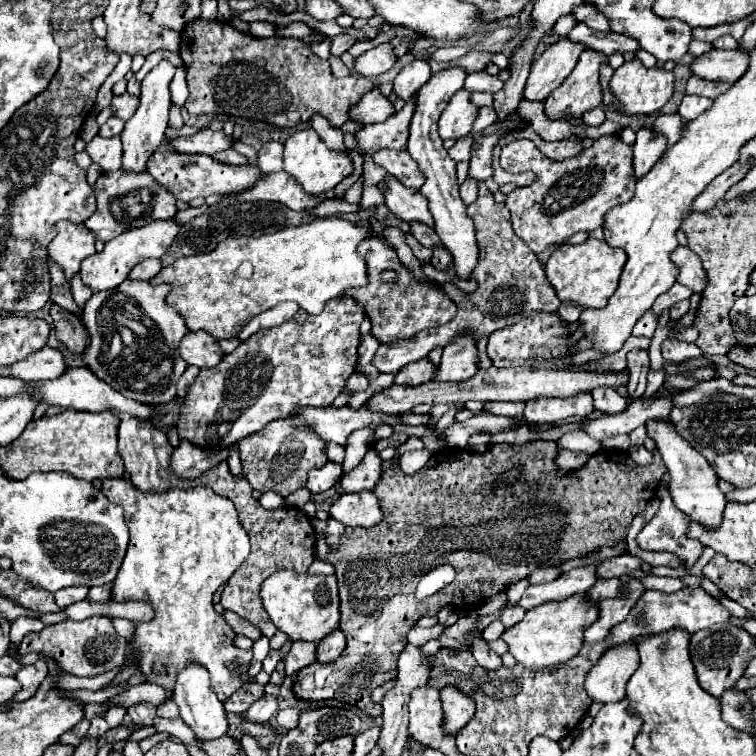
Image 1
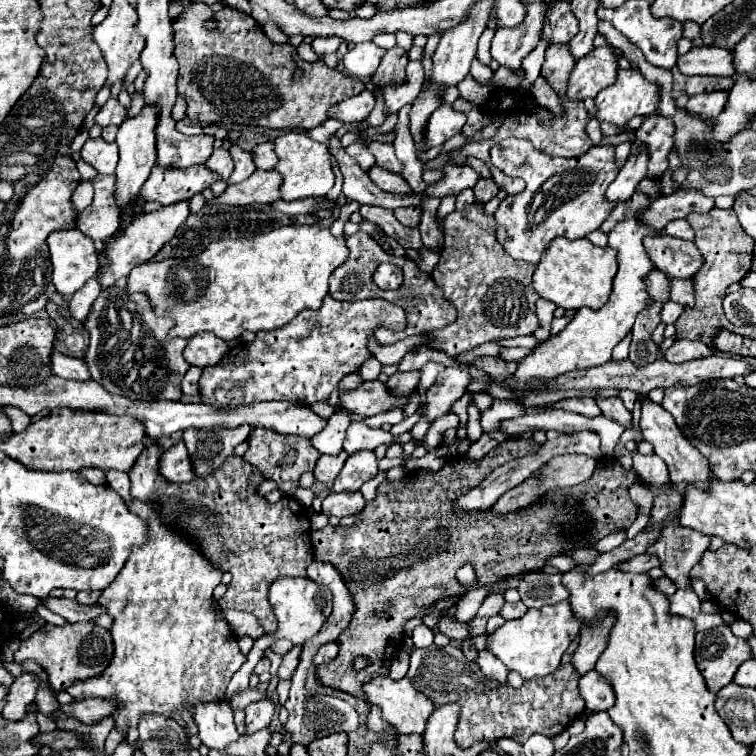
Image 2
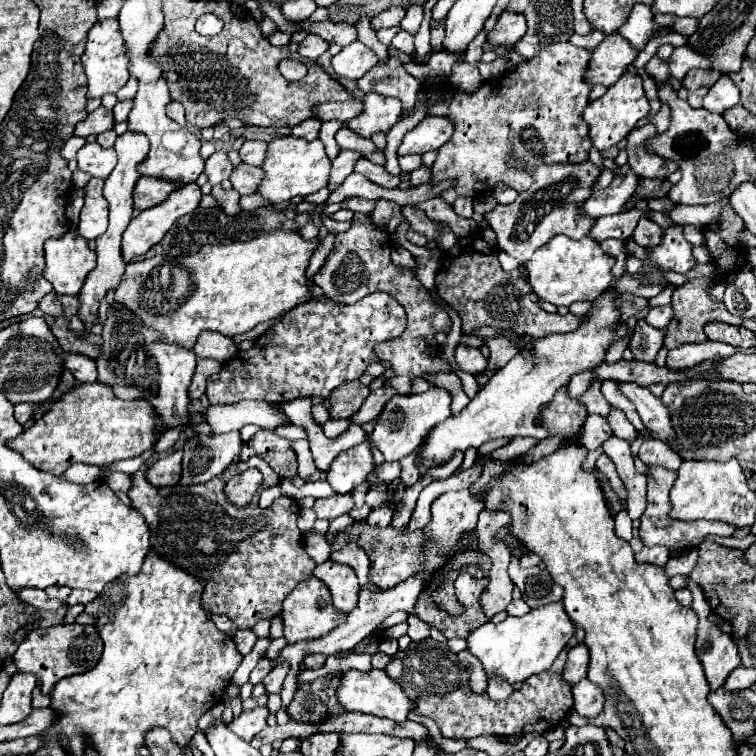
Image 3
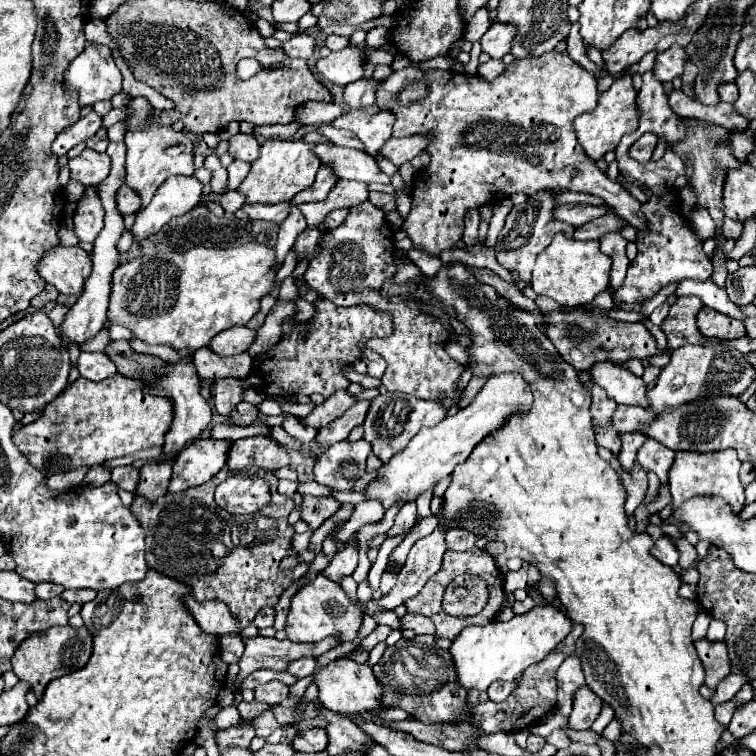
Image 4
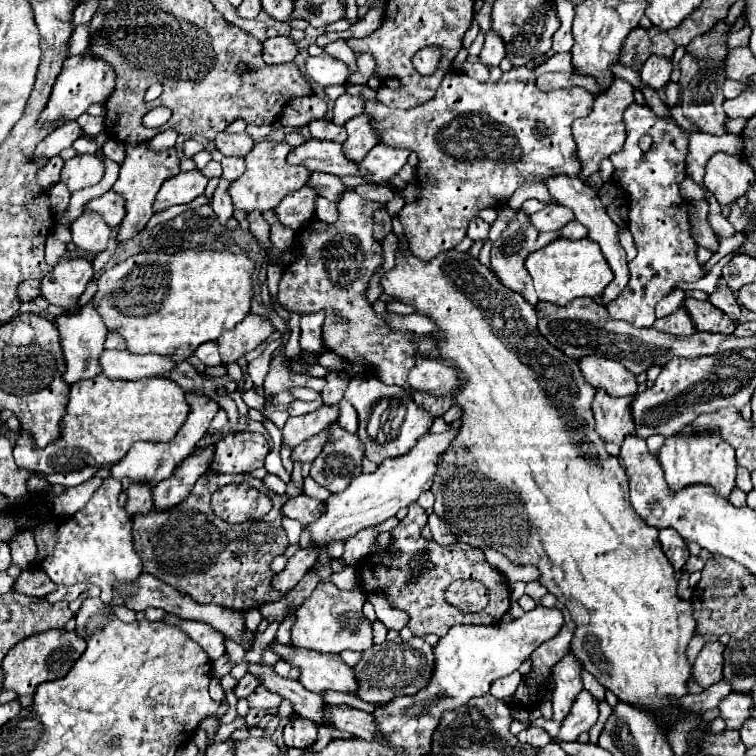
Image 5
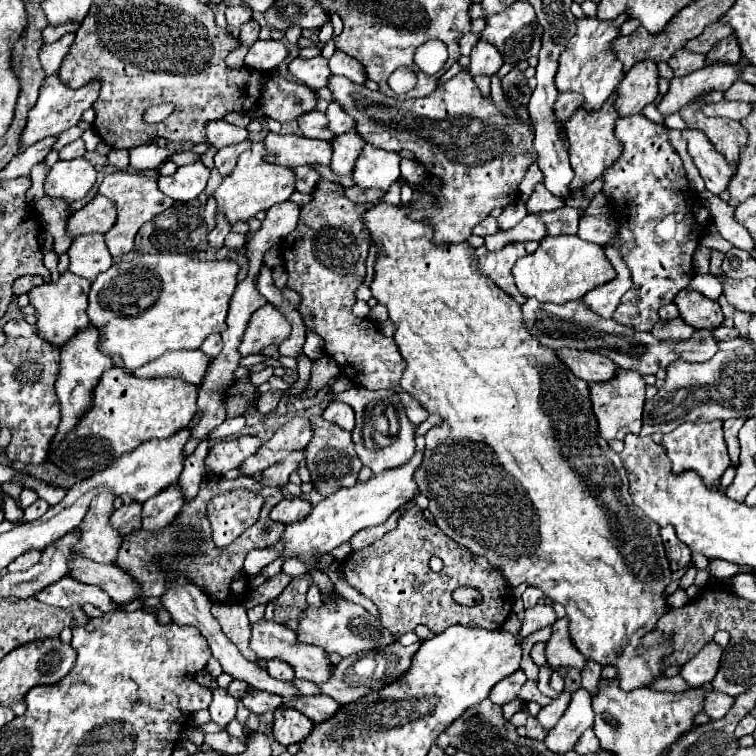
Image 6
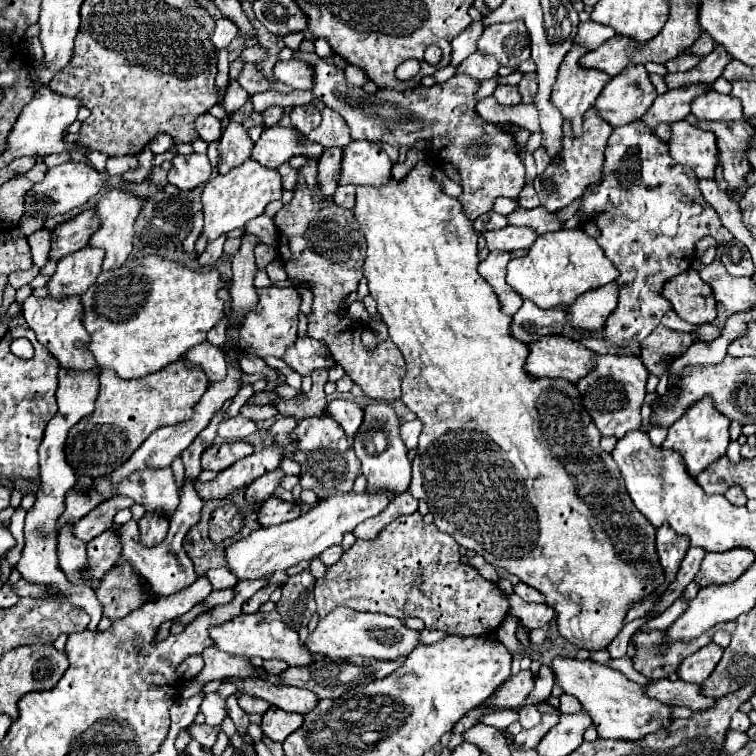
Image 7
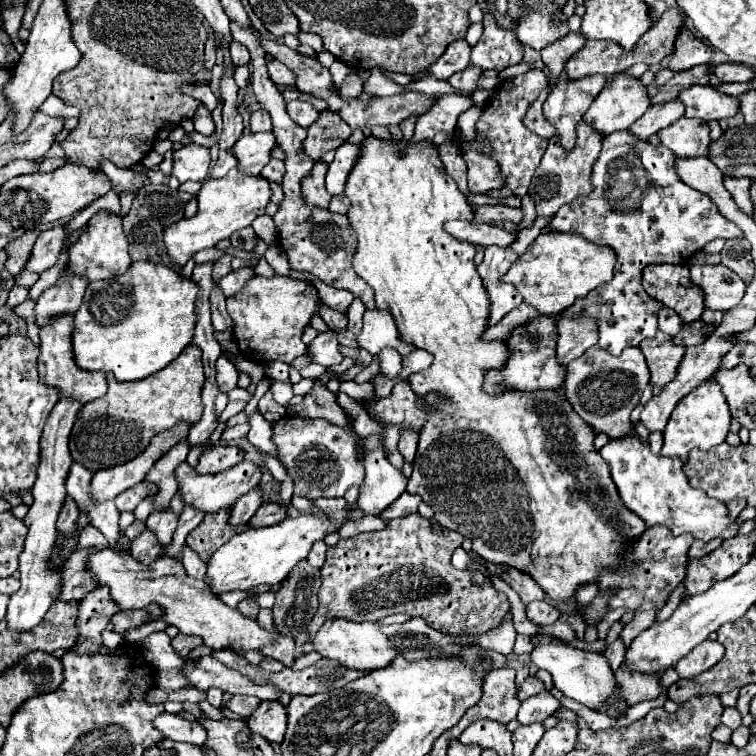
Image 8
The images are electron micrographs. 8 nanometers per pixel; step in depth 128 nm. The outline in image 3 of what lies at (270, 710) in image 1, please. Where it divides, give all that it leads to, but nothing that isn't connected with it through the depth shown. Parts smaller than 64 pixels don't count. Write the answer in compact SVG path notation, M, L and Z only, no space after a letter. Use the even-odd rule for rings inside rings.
M264 706L246 710L238 718L234 718L228 724L228 728L232 728L232 732L236 732L242 740L252 742L252 738L266 726L266 718L268 718L268 708L264 708Z

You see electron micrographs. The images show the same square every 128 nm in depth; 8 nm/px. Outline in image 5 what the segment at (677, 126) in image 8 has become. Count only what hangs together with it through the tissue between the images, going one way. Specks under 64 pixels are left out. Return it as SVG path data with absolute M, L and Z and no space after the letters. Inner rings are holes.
M716 152L706 162L704 186L716 196L720 204L730 204L744 196L746 188L754 182L754 172L748 162L738 154Z

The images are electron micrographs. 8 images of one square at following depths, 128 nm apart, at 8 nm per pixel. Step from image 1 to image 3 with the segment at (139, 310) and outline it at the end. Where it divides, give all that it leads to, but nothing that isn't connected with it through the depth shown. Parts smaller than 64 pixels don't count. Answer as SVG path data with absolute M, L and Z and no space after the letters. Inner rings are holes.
M116 304L108 306L102 330L102 356L98 364L98 380L114 386L114 392L122 400L132 400L144 396L168 424L168 428L188 428L190 426L190 402L188 384L196 370L196 354L192 350L158 342L158 332L146 328L136 316L126 308Z

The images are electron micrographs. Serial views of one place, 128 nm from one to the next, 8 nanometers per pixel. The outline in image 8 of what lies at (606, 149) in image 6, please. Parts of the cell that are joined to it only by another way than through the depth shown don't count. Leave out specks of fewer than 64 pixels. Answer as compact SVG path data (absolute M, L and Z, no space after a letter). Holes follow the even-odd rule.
M584 122L578 124L576 132L578 132L576 146L570 152L562 150L562 146L556 142L556 138L550 138L550 144L546 148L546 154L544 154L540 166L534 172L534 178L532 178L528 196L534 200L538 216L554 216L560 206L570 204L574 198L584 196L584 194L590 192L590 180L588 178L590 178L592 164L594 164L594 160L600 154L602 136L596 134L596 130L592 130Z

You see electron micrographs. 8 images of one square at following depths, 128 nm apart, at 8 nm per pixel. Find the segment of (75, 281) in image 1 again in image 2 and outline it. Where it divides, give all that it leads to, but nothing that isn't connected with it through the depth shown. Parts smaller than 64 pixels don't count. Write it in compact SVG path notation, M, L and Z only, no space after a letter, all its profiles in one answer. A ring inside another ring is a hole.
M90 278L70 300L70 314L76 318L76 320L86 320L88 312L90 312L90 306L92 302L96 300L96 296L102 292L102 286L96 278Z

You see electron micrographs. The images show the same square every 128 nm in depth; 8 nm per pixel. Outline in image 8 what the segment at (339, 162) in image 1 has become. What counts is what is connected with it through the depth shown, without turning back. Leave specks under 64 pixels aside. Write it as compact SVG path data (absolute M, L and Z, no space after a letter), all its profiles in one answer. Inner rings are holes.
M234 168L224 178L204 180L196 200L198 212L192 218L182 218L164 230L164 246L174 266L184 266L196 252L214 248L220 240L230 238L236 230L250 226L254 218L264 214L264 208L270 202L270 186L266 178L240 174Z

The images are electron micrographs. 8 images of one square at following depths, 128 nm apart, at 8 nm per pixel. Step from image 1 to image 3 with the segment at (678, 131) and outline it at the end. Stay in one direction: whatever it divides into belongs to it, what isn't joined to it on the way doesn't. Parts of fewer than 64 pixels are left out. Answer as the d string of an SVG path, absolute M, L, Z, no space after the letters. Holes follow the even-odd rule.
M646 124L642 128L634 128L626 136L626 152L628 152L628 164L636 172L638 178L658 178L666 180L672 172L678 170L678 164L672 160L666 160L658 154L650 154L644 150L644 142L656 134L654 124Z

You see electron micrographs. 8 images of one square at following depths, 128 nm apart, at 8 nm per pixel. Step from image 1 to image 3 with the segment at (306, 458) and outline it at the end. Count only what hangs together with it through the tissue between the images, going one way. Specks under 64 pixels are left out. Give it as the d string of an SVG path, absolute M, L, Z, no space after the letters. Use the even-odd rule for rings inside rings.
M258 430L252 440L244 442L238 460L248 462L252 456L264 458L270 468L282 478L296 476L296 454L292 452L290 442L286 438L278 438L274 432Z

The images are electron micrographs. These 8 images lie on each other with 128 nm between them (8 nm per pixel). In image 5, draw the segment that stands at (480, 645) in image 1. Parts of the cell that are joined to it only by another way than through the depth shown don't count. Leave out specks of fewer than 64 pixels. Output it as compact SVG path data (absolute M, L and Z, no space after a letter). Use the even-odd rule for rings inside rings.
M512 672L512 676L506 676L506 678L496 680L492 684L492 688L490 688L490 694L496 696L496 698L500 698L500 700L512 698L514 692L516 692L516 688L518 688L518 684L520 684L520 678L522 678L520 672Z

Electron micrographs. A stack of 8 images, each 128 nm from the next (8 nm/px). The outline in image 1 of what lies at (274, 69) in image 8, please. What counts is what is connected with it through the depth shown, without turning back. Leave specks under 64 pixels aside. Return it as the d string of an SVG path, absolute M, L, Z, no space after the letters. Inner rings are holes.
M384 42L380 46L366 50L358 58L354 58L354 70L360 76L372 78L372 76L378 76L382 72L388 72L394 66L394 62L396 62L396 56L392 54L392 44Z

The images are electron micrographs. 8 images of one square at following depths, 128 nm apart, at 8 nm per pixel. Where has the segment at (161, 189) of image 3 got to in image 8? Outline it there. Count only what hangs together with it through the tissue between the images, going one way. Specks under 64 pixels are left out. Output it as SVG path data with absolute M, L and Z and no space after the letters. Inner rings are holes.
M56 226L52 230L40 232L38 240L34 244L34 250L30 254L30 260L26 264L26 270L30 270L30 272L44 272L44 270L52 268L54 262L58 260L58 254L62 250L64 238L66 238L66 234L64 234L62 226Z

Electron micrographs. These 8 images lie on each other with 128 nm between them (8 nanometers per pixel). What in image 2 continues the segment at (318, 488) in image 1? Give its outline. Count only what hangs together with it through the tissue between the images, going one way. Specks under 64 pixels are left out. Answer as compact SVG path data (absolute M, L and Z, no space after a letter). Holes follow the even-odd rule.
M342 450L342 452L336 454L336 456L322 454L320 460L316 462L316 468L314 468L314 476L316 476L316 480L326 482L326 484L332 484L334 478L336 478L336 474L342 470L346 458L348 458L346 450Z

